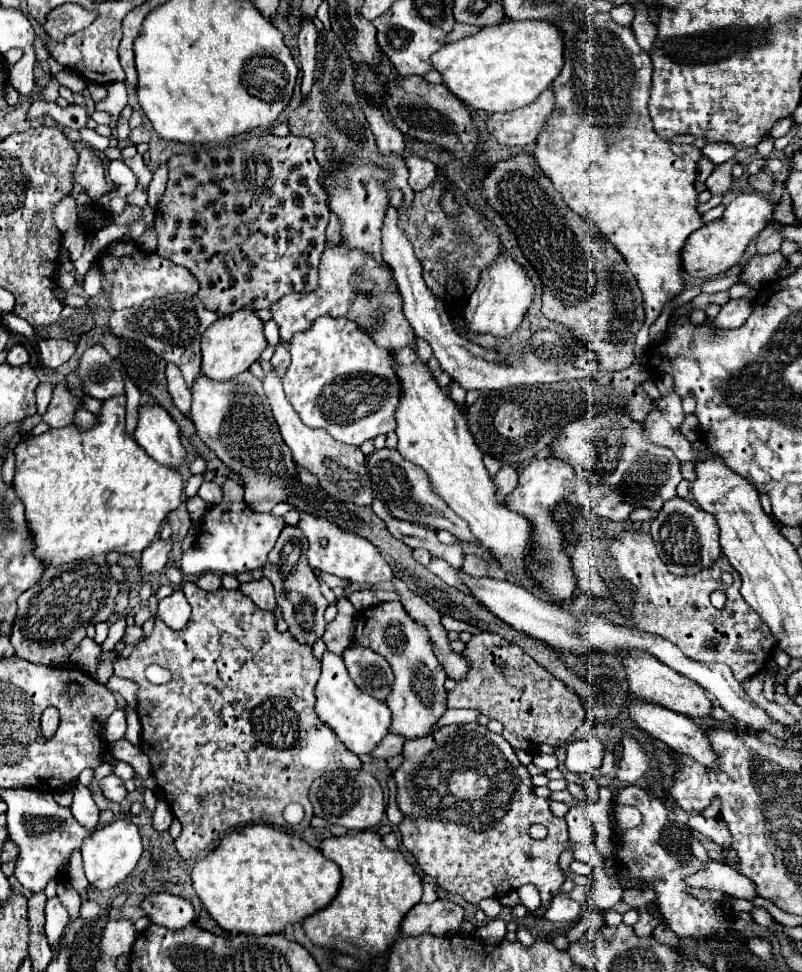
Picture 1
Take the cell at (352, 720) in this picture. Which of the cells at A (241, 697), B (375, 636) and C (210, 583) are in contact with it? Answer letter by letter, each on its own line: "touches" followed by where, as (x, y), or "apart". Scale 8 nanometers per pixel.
A: touches (324, 722)
B: touches (390, 716)
C: apart

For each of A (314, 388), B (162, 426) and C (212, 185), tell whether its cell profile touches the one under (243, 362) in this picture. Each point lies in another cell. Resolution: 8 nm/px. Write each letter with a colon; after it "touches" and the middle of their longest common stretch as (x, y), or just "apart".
A: apart
B: apart
C: touches (237, 309)

